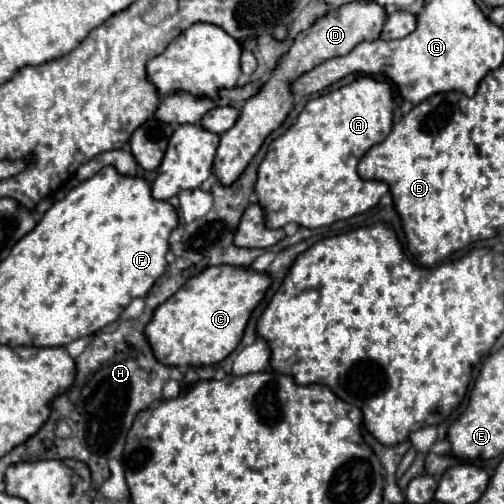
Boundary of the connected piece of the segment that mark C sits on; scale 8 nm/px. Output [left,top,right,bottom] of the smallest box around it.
[145,264,271,366]

